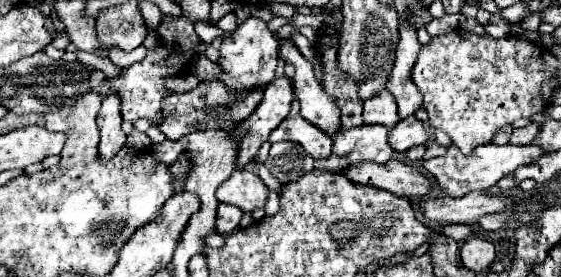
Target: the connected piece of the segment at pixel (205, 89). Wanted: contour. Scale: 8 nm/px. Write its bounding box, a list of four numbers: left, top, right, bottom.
[159,81,265,141]

